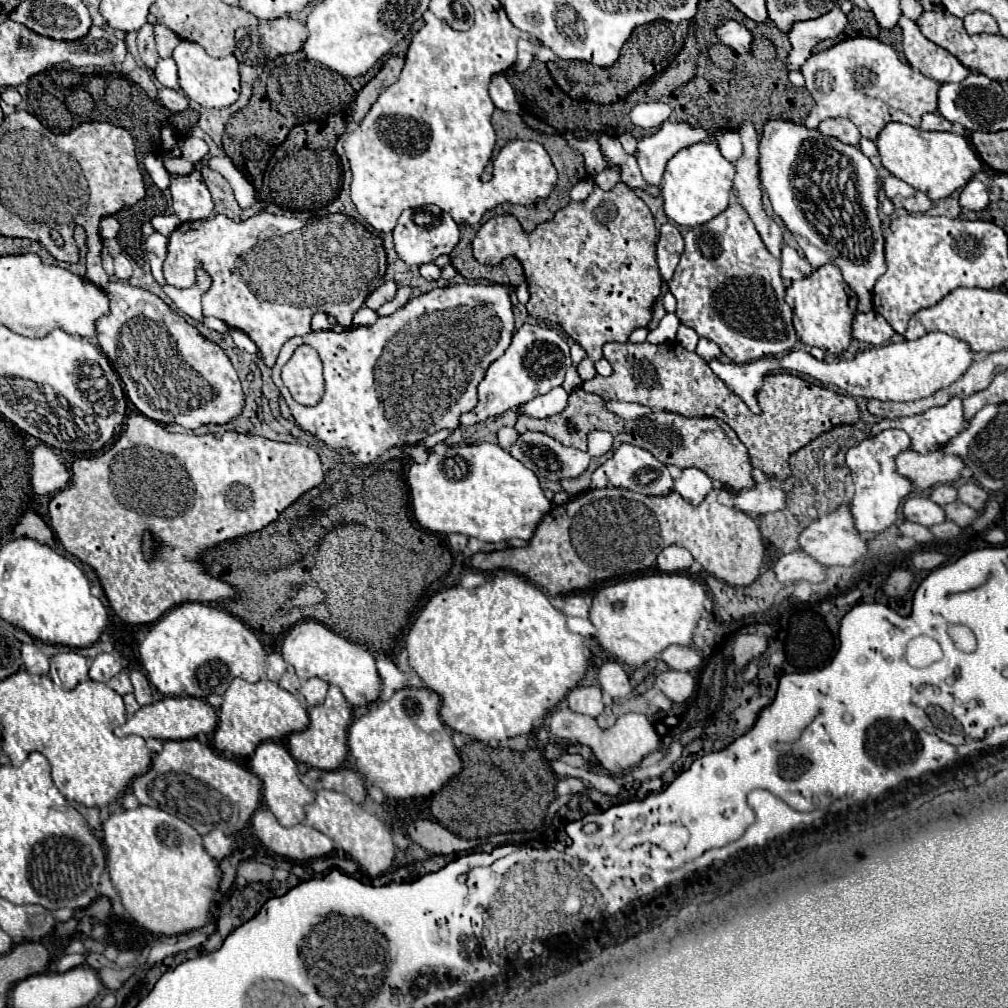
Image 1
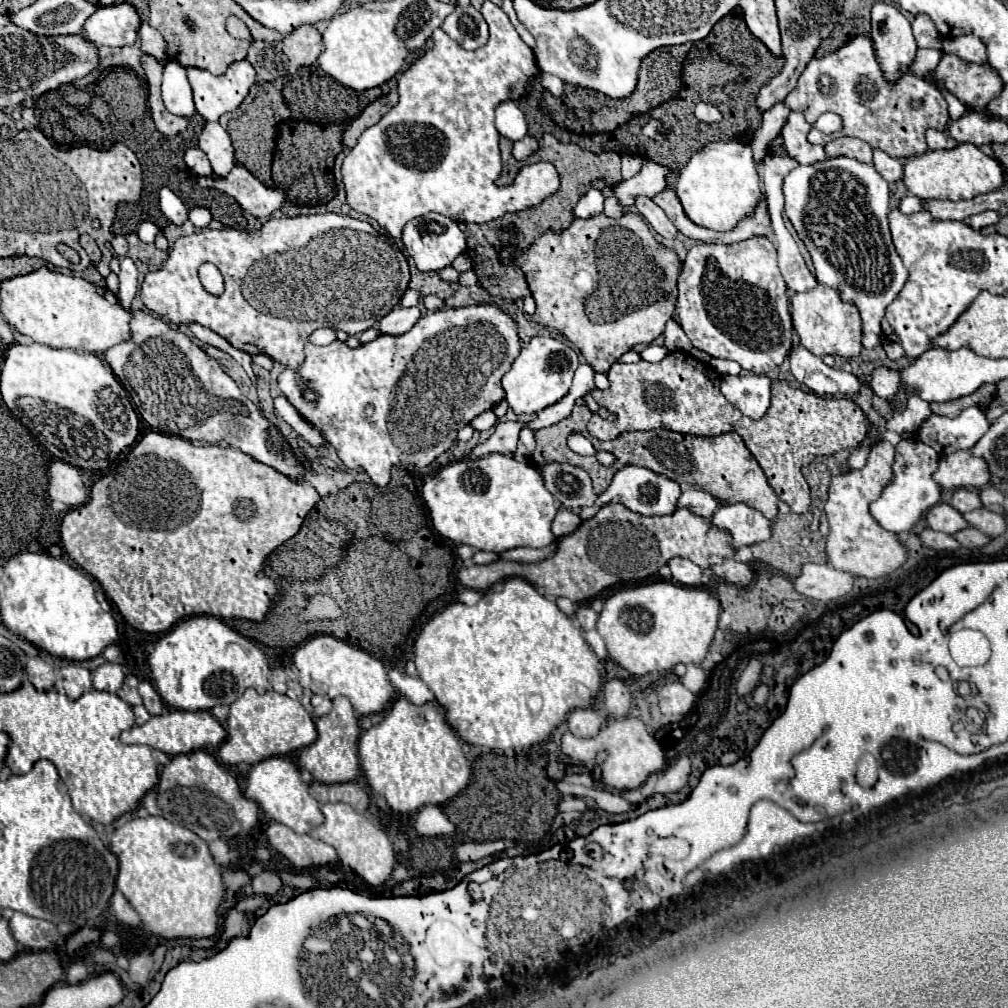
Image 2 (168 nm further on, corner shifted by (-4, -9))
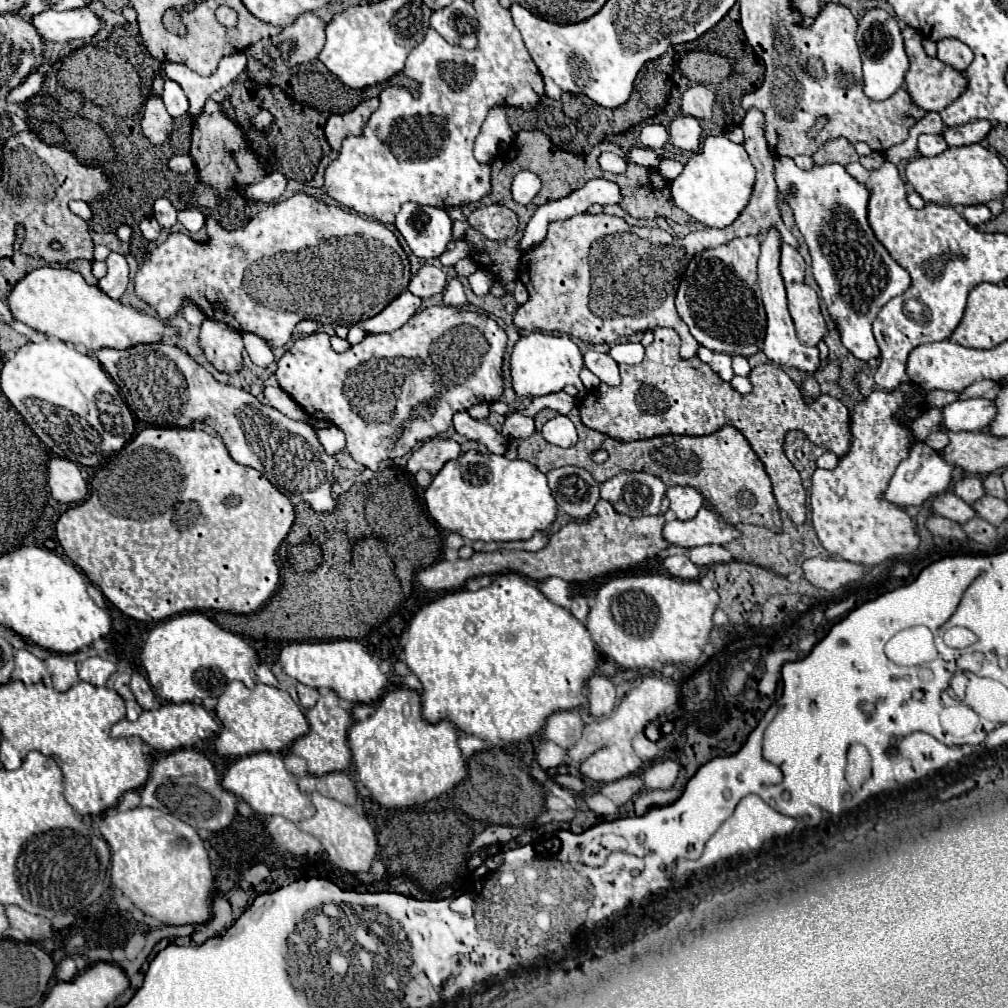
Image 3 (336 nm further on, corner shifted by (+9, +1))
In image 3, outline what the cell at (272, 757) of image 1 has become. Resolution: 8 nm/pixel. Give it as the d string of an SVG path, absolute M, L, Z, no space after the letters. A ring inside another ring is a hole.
M262 751L240 757L236 763L230 765L228 773L222 779L222 787L226 787L226 791L234 793L236 797L242 797L260 815L282 815L294 823L314 815L314 805L310 803L310 797L298 789L296 777L286 771L282 755L278 753Z

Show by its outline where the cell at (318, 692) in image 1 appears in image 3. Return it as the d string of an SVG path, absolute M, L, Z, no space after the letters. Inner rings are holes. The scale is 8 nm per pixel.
M296 685L296 689L298 689L298 697L300 697L300 705L304 707L304 709L310 709L310 707L314 707L314 703L318 701L318 691L316 689L312 689L312 687L306 687L306 685Z

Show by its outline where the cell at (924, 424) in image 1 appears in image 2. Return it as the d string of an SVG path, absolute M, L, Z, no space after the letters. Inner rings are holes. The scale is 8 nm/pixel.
M981 407L963 409L955 419L931 415L917 433L917 439L931 445L943 455L955 453L957 449L971 449L989 429L987 415Z

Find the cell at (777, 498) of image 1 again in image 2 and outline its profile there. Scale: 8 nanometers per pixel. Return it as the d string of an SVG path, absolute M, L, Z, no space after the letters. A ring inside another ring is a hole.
M743 503L721 505L711 517L711 525L731 535L733 549L763 543L771 537L771 521Z

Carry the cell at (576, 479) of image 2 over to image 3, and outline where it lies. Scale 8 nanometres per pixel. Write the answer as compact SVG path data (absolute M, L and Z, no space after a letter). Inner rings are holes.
M564 465L548 471L546 479L560 511L574 519L592 515L594 503L600 499L600 483L596 483L586 469Z

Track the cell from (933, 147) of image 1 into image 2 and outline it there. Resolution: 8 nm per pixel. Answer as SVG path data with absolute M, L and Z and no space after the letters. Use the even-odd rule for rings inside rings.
M963 143L951 151L931 151L929 149L923 155L907 159L903 181L907 189L919 199L961 201L961 199L973 199L977 195L997 191L1003 185L1005 175L997 159L987 157L979 147L971 143Z

